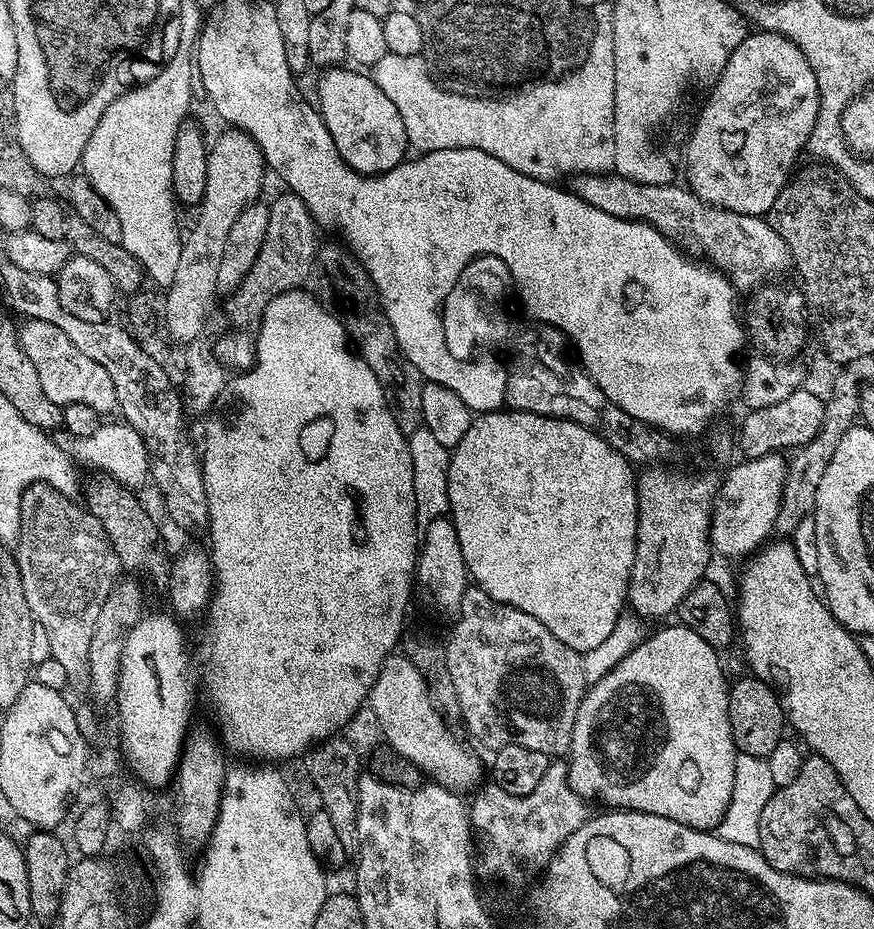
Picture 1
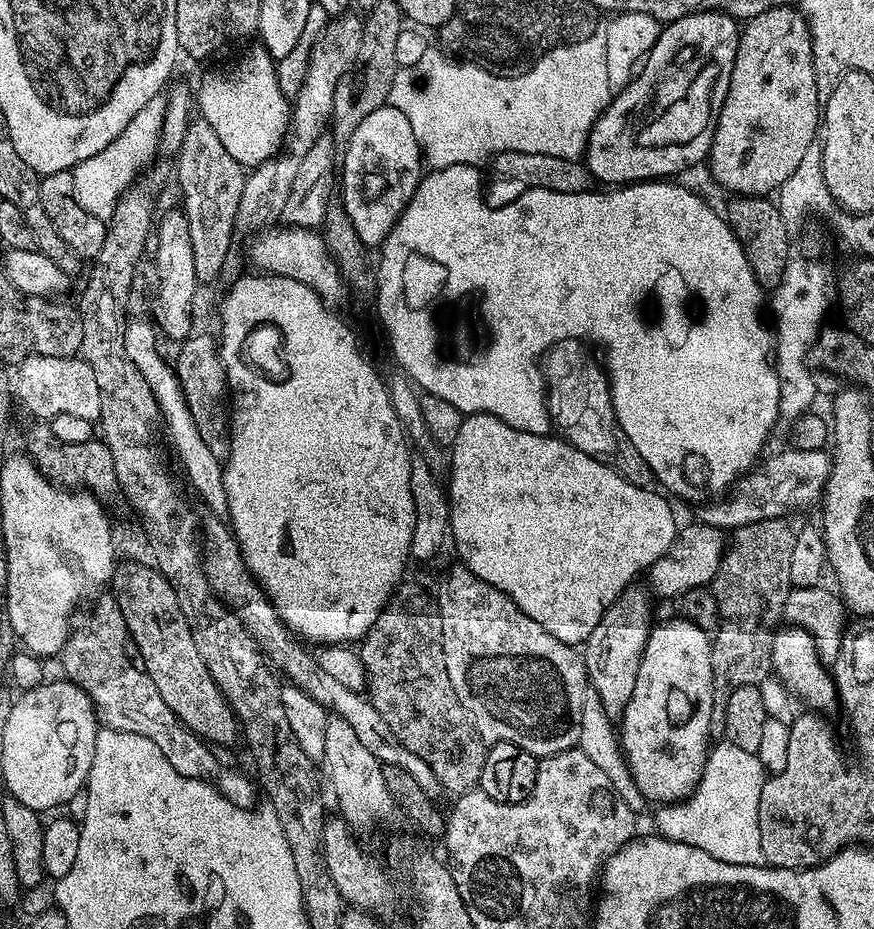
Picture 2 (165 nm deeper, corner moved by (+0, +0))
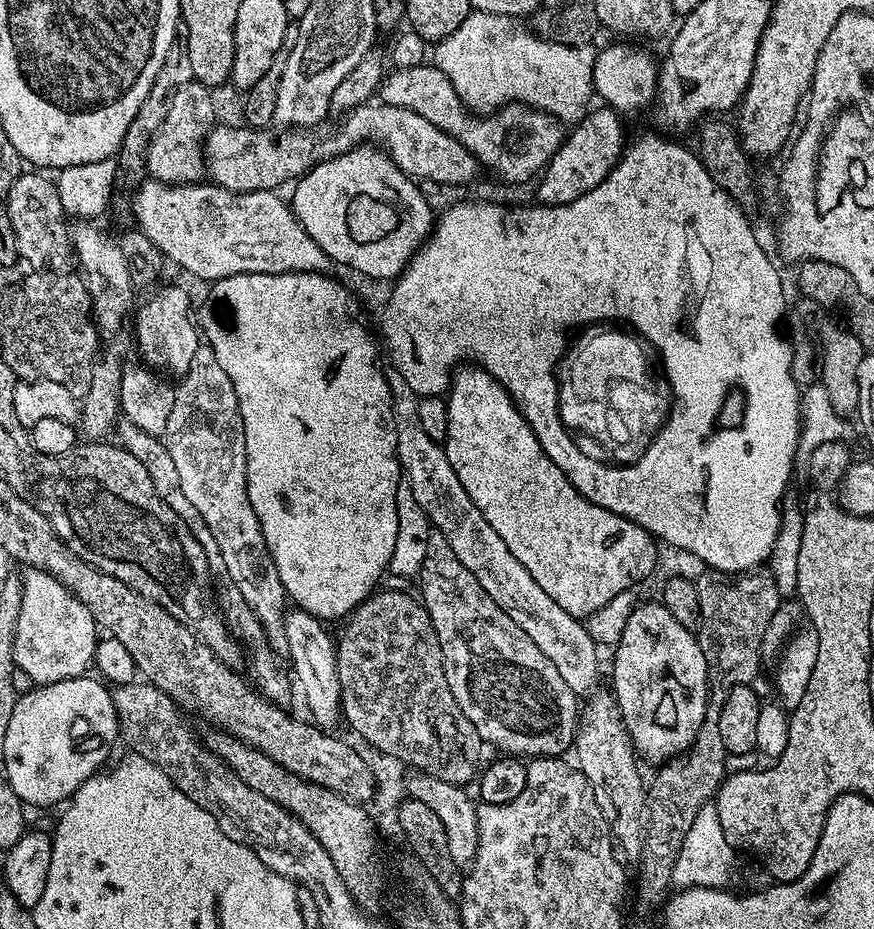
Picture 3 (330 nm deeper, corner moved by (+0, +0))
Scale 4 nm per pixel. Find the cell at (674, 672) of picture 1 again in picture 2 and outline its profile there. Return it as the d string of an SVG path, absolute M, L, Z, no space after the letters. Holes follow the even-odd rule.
M673 618L668 620L664 625L653 627L652 632L648 636L646 642L646 650L644 657L640 659L638 666L638 682L634 682L634 694L630 698L630 702L624 708L624 715L618 720L618 743L622 749L624 759L628 763L628 769L638 790L644 795L645 801L652 802L657 800L656 804L663 806L675 804L677 801L687 800L695 790L696 785L703 776L704 764L707 762L708 752L710 749L710 718L714 715L712 710L712 641L709 633L698 630L698 626L694 626L690 622Z

